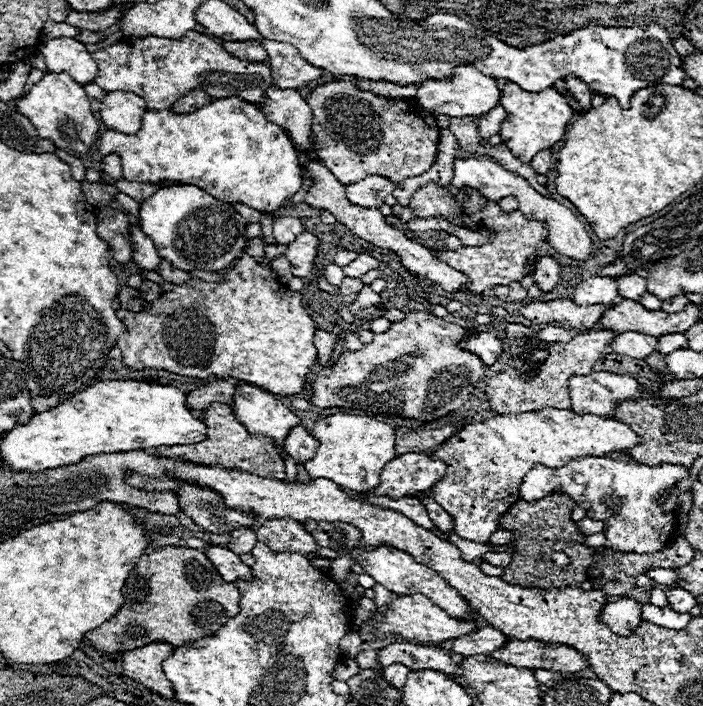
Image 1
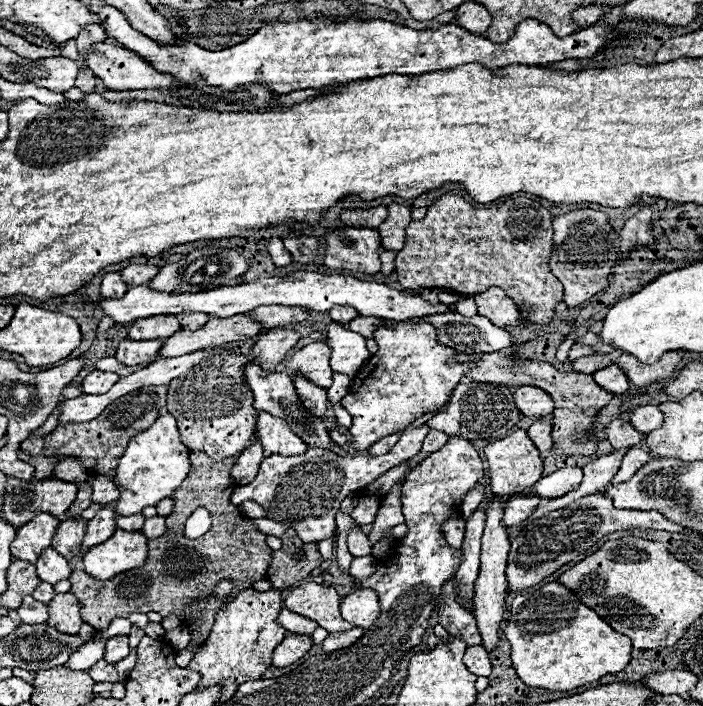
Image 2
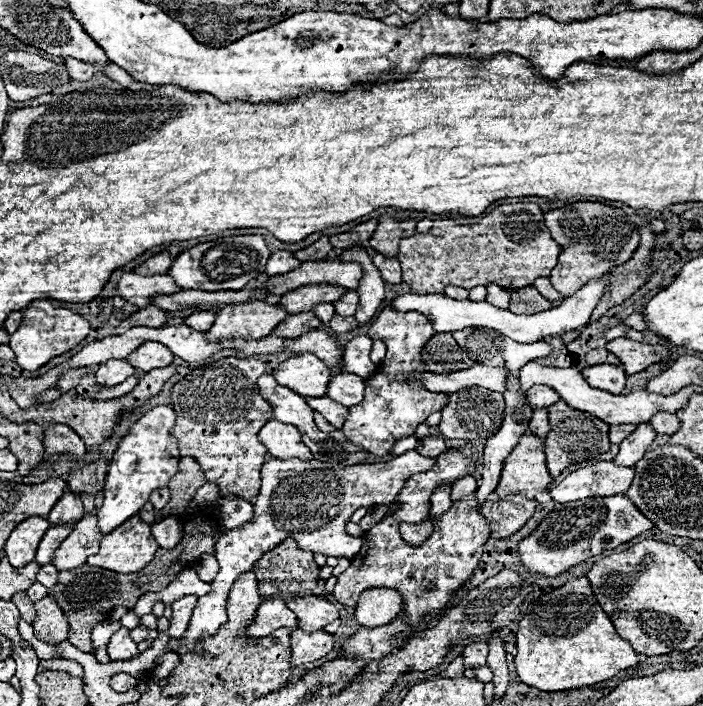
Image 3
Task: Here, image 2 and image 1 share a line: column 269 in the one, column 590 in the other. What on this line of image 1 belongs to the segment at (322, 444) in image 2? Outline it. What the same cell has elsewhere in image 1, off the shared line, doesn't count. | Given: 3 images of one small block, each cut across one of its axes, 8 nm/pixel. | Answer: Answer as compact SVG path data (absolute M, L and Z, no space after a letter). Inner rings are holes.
M590 372L586 376L570 376L568 392L572 410L578 414L594 412L596 416L612 416L618 402L640 396L640 384L626 374Z

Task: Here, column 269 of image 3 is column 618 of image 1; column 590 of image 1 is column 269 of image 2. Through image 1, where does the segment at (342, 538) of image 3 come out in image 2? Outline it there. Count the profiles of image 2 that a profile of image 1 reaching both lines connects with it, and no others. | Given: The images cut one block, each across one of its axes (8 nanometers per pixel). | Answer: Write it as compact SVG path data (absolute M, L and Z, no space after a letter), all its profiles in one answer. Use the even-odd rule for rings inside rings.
M426 424L416 430L406 428L396 446L382 456L338 456L322 448L308 448L302 456L272 454L264 458L264 462L260 464L260 472L252 484L235 488L231 502L235 505L240 505L246 500L258 502L268 518L278 520L288 528L294 528L298 538L306 544L334 538L334 516L340 510L342 500L352 494L364 494L376 478L384 476L390 468L400 466L402 462L406 462L406 458L416 456L422 450L422 442L428 430L430 428Z

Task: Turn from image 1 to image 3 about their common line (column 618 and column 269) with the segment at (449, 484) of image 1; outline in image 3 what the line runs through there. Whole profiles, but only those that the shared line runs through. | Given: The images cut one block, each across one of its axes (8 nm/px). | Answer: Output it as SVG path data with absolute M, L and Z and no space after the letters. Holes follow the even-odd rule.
M270 420L262 426L258 434L260 442L268 448L268 452L274 458L300 458L300 460L312 460L312 452L302 442L302 434L292 424L282 424L276 420Z

